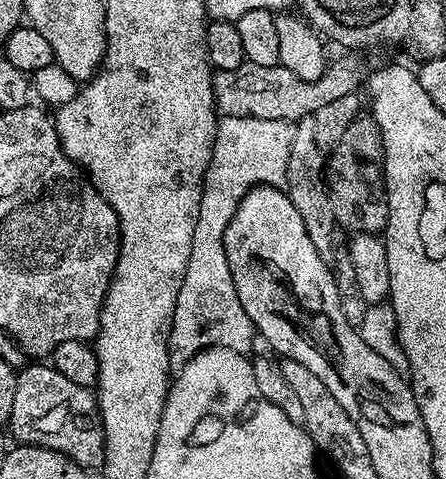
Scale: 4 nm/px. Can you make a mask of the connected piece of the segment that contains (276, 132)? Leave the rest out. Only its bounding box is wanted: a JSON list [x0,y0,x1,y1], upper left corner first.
[167,115,294,369]

